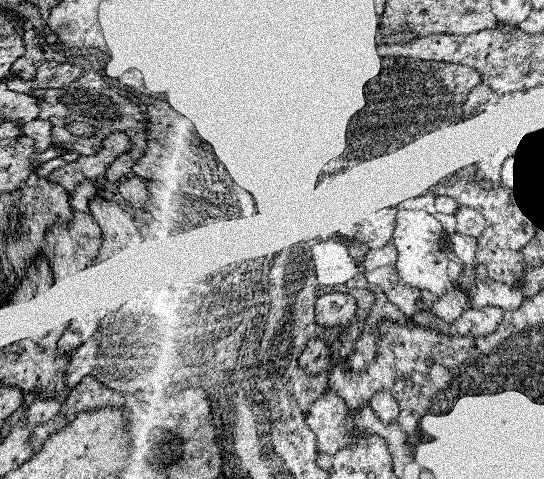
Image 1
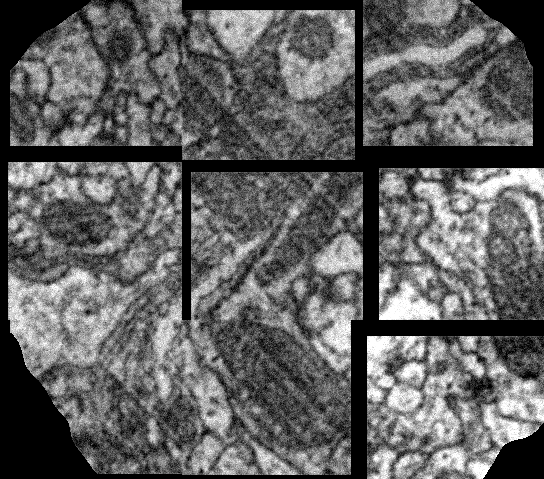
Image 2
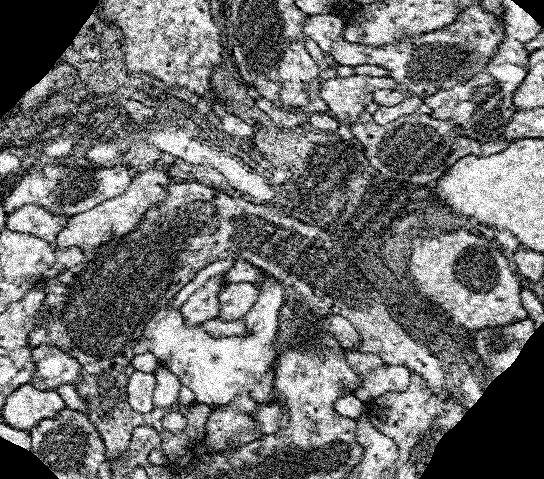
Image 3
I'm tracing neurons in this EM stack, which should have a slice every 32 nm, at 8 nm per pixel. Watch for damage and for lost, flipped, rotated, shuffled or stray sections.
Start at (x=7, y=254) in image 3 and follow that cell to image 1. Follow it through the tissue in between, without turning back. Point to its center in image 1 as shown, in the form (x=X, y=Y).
(x=467, y=11)

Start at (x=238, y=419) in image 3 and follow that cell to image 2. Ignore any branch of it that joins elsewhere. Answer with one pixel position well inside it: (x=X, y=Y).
(x=452, y=303)

